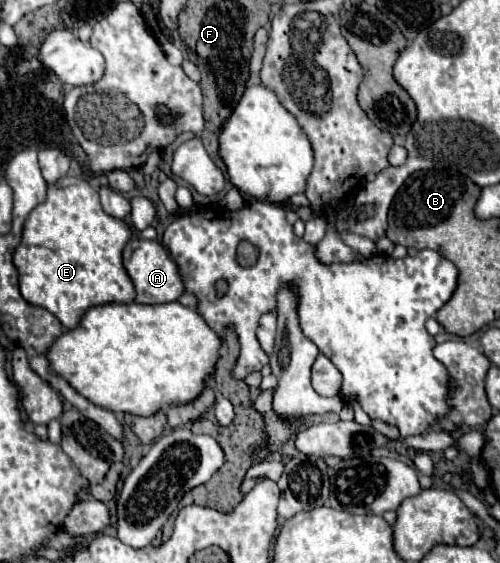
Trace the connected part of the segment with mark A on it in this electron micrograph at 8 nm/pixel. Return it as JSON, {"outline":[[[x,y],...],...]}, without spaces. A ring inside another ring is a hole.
{"outline":[[[132,239],[124,249],[124,267],[136,287],[136,303],[170,303],[184,293],[184,281],[180,277],[178,265],[158,241]]]}

